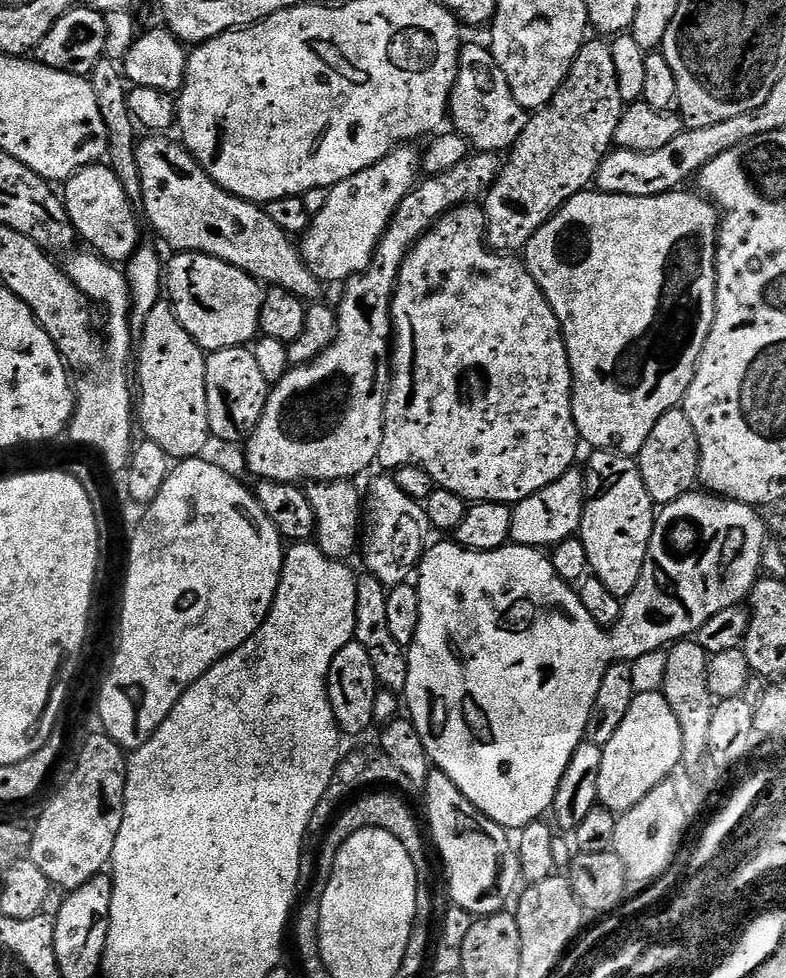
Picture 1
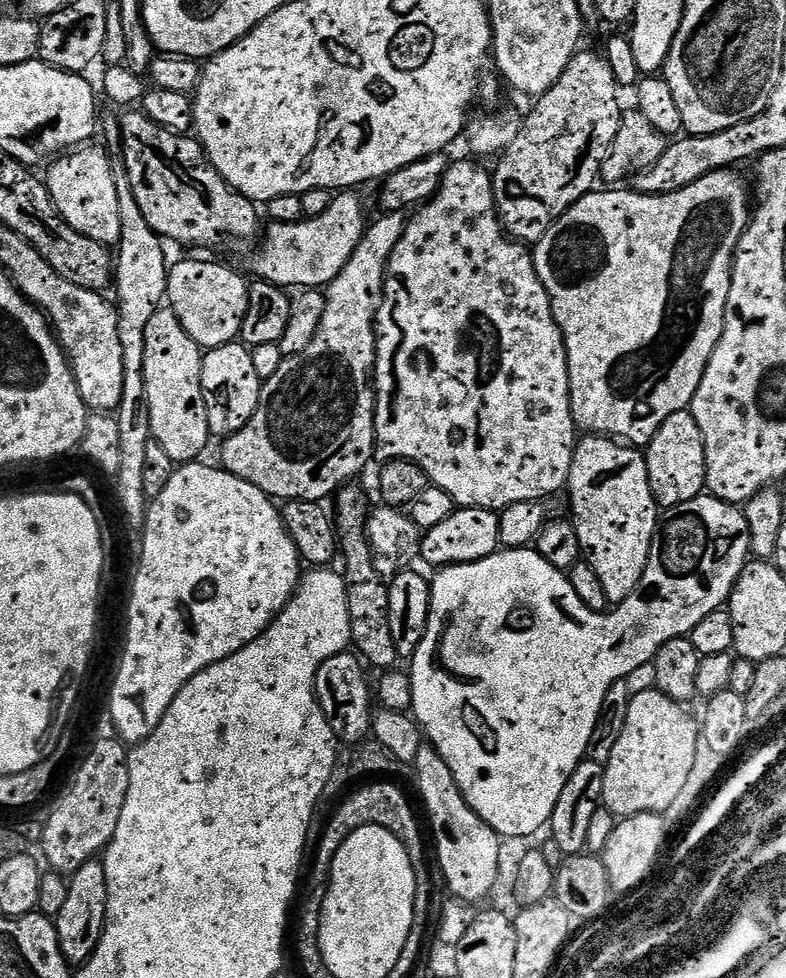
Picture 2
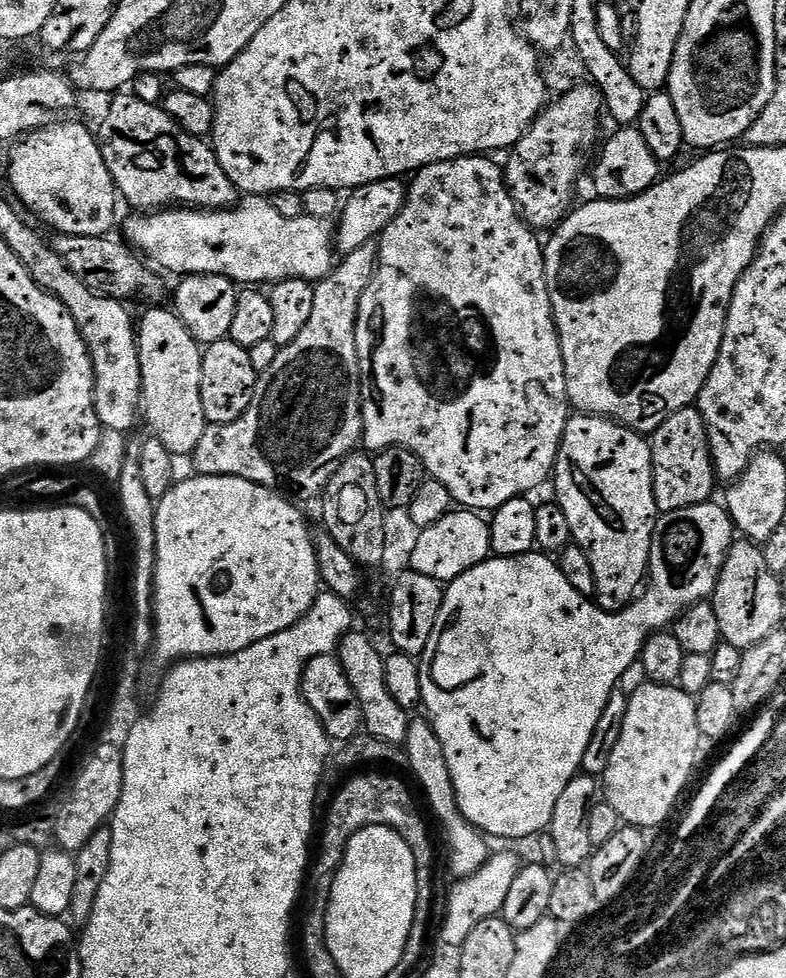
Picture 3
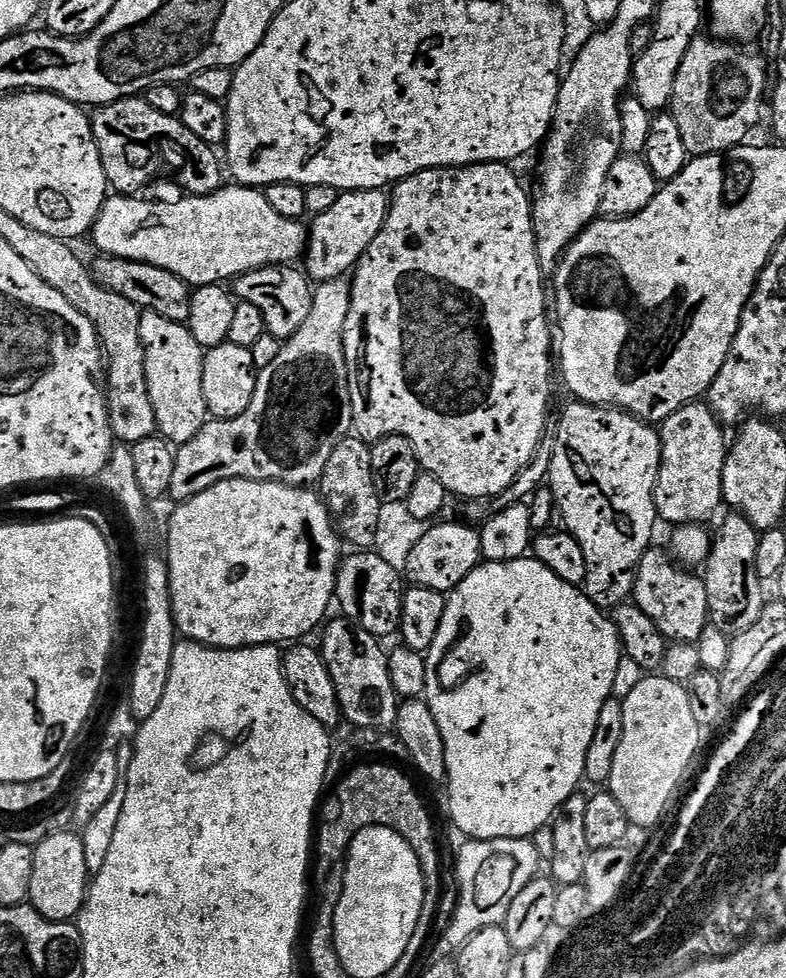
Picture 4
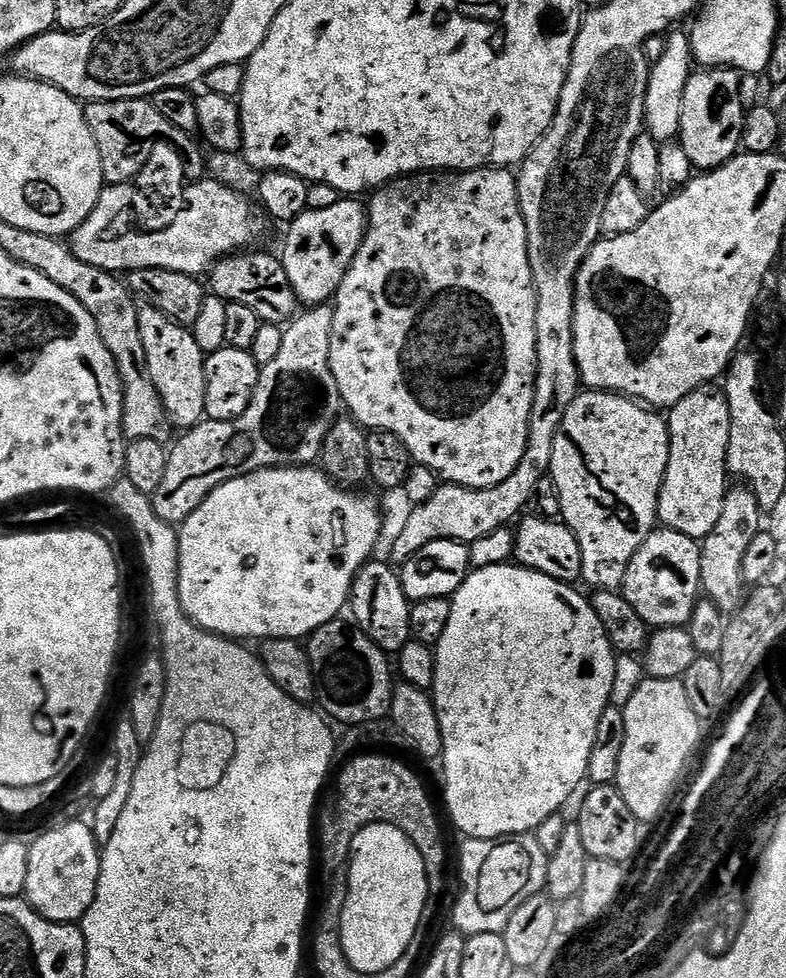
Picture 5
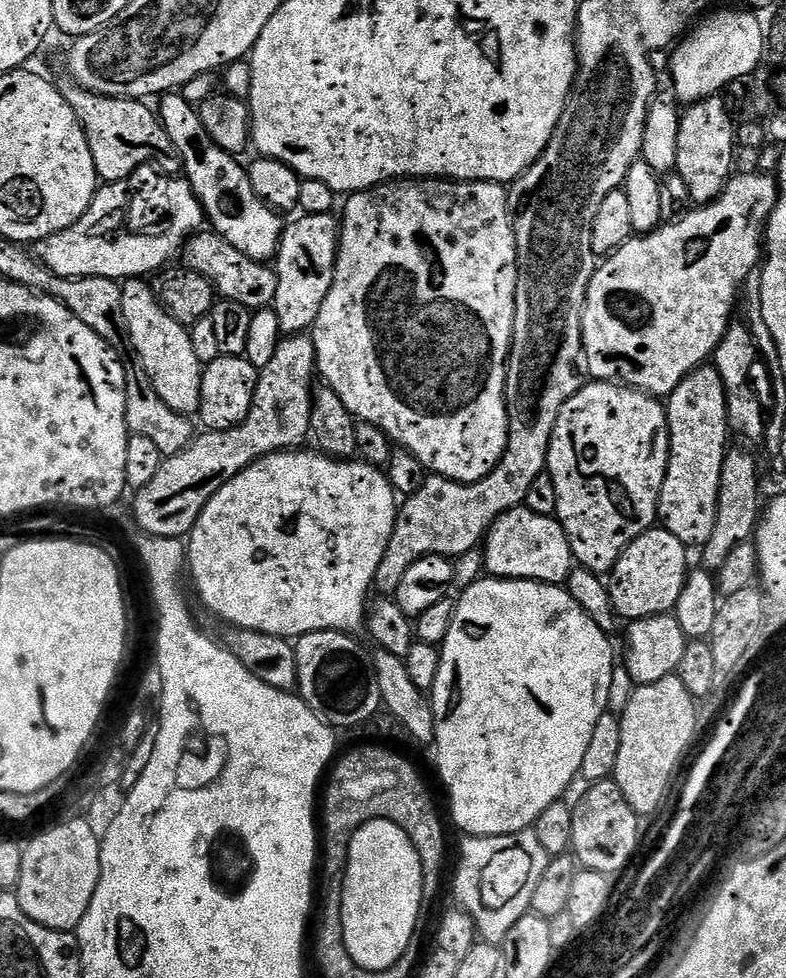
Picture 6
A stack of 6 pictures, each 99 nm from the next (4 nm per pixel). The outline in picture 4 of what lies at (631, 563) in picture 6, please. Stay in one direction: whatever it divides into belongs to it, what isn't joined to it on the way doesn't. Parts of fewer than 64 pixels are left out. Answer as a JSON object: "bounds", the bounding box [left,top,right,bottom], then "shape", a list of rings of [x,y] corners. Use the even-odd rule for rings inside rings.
{"bounds":[631,546,710,644],"shape":[[[657,546],[649,547],[636,568],[636,581],[632,587],[631,599],[647,614],[654,626],[662,630],[668,641],[674,644],[696,644],[710,621],[706,586],[695,571],[681,566],[667,551]]]}

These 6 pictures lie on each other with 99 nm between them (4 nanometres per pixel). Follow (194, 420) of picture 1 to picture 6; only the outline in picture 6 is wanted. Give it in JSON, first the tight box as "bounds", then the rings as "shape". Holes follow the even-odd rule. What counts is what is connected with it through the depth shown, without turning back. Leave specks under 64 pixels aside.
{"bounds":[120,279,204,417],"shape":[[[147,279],[127,281],[121,287],[120,293],[122,314],[126,314],[128,340],[140,359],[137,360],[139,367],[148,376],[158,398],[162,398],[162,402],[166,402],[170,410],[180,412],[186,417],[199,413],[204,368],[198,362],[198,354],[194,354],[191,331],[164,309],[156,297],[155,287]]]}

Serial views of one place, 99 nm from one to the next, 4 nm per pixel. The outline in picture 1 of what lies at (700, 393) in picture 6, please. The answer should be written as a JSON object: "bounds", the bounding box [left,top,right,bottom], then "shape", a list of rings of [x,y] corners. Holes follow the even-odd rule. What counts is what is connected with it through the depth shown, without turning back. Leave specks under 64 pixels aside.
{"bounds":[638,407,700,506],"shape":[[[683,407],[672,408],[658,418],[654,430],[650,430],[650,438],[646,438],[646,446],[642,446],[638,463],[642,482],[646,482],[646,490],[657,506],[674,502],[697,487],[700,479],[700,447],[694,426],[690,426],[690,418],[686,418]]]}

